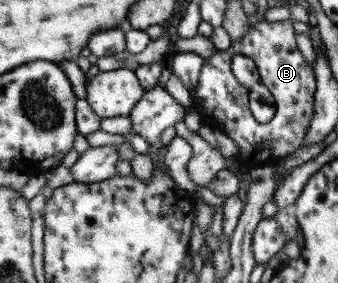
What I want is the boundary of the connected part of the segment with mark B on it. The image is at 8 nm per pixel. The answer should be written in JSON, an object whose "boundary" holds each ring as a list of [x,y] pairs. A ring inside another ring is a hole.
{"boundary":[[[291,20],[254,22],[249,31],[240,39],[231,43],[226,51],[217,51],[205,61],[196,90],[196,112],[202,123],[220,130],[233,139],[239,147],[234,160],[247,171],[275,165],[283,157],[297,151],[304,145],[310,133],[314,114],[318,83],[315,69],[303,57],[297,47],[297,37]],[[242,55],[254,61],[256,69],[275,99],[275,114],[266,123],[258,123],[249,109],[249,89],[237,81],[231,71],[231,59]]]}

